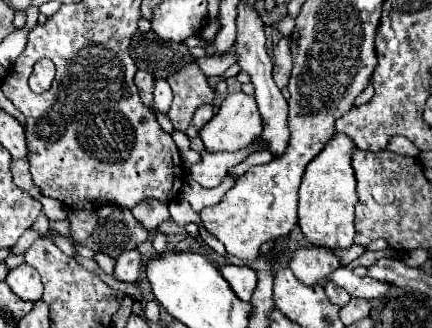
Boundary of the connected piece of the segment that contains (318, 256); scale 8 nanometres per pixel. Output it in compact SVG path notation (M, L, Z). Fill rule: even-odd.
M311 246L295 250L289 268L297 276L297 280L301 280L307 286L313 286L323 284L329 278L329 274L333 274L333 270L345 268L345 264L341 264L341 260L331 250Z

